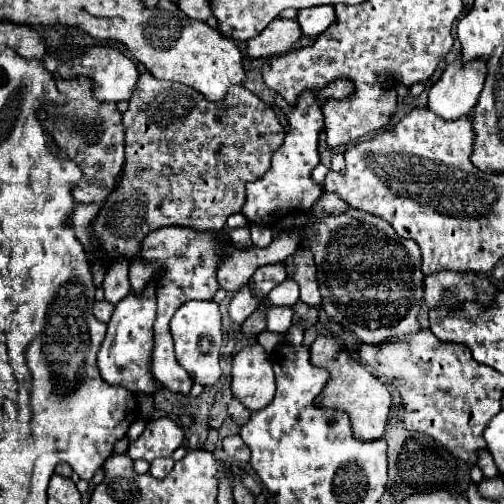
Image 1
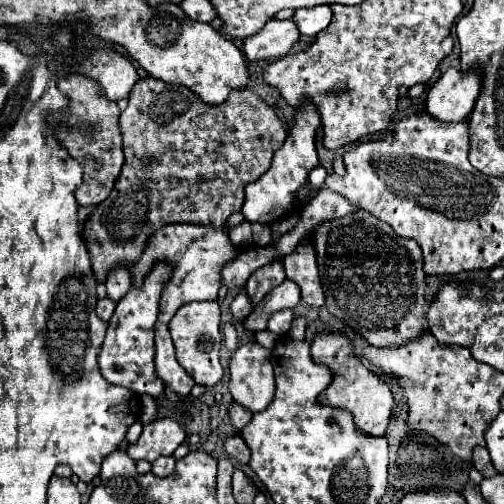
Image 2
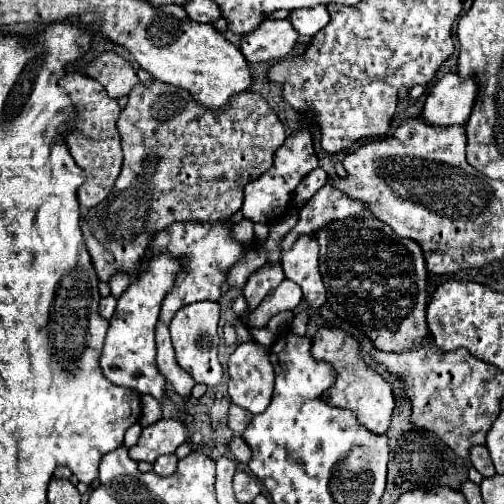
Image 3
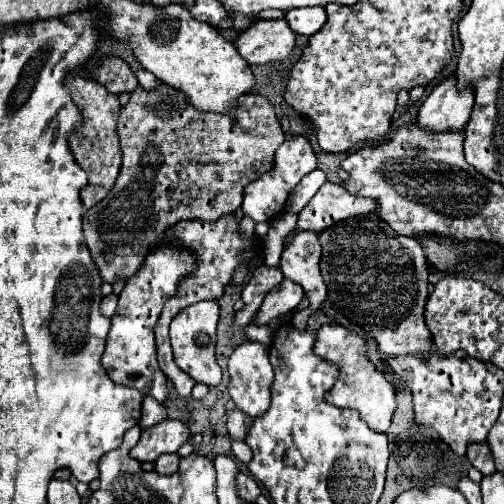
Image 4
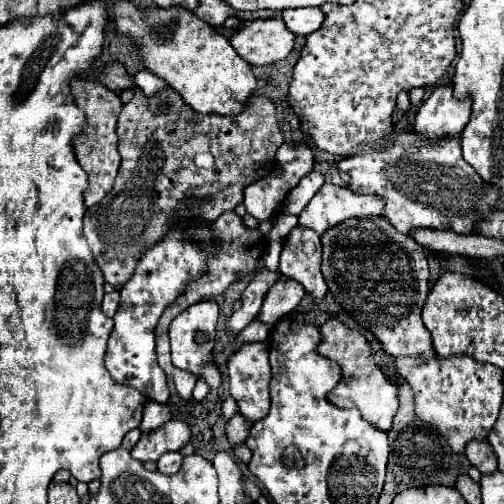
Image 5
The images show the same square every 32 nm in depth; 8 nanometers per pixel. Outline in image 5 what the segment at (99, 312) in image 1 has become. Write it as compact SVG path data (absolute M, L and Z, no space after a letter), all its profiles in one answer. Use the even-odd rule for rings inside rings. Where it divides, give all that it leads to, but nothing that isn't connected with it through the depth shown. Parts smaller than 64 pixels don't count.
M116 290L104 296L104 300L102 300L102 312L104 312L106 316L114 316L116 310L118 310L118 306L120 306L120 296L118 296Z

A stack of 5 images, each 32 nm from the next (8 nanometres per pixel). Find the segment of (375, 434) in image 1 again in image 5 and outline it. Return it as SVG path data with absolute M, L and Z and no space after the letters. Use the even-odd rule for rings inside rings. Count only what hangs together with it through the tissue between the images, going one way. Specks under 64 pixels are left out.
M330 318L320 328L324 342L318 346L318 352L322 356L328 356L330 360L338 362L344 370L342 382L330 392L328 400L336 404L338 408L358 408L362 412L362 418L370 424L378 426L380 430L390 430L392 420L398 412L398 386L394 386L380 366L374 362L374 352L370 348L370 342L366 336L362 336L356 330L350 330L346 324L342 324L338 318Z

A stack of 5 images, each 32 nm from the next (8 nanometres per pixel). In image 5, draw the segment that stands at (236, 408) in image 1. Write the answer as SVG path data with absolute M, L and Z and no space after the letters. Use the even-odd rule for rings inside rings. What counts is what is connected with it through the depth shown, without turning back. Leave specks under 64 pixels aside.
M242 414L232 416L232 418L228 420L228 424L226 424L226 436L228 436L230 444L232 444L232 446L240 446L240 444L244 444L246 438L248 438L250 426L252 426L252 424L250 424Z

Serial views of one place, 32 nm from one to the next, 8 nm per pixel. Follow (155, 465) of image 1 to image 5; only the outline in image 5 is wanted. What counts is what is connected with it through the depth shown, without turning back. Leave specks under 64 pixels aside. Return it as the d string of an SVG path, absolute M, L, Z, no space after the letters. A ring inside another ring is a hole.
M166 452L160 460L158 460L158 472L162 474L176 474L182 466L184 456L180 452Z

